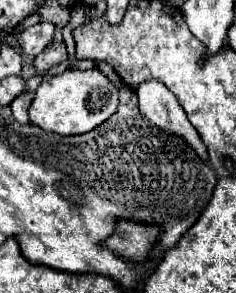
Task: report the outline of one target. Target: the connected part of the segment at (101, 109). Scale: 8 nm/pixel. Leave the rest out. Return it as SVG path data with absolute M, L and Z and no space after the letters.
M71 68L71 70L65 70L63 74L43 76L43 82L39 84L33 104L29 108L29 120L31 124L47 132L73 136L73 134L85 134L97 128L109 116L113 116L115 110L117 110L117 88L109 82L109 78L101 70Z

